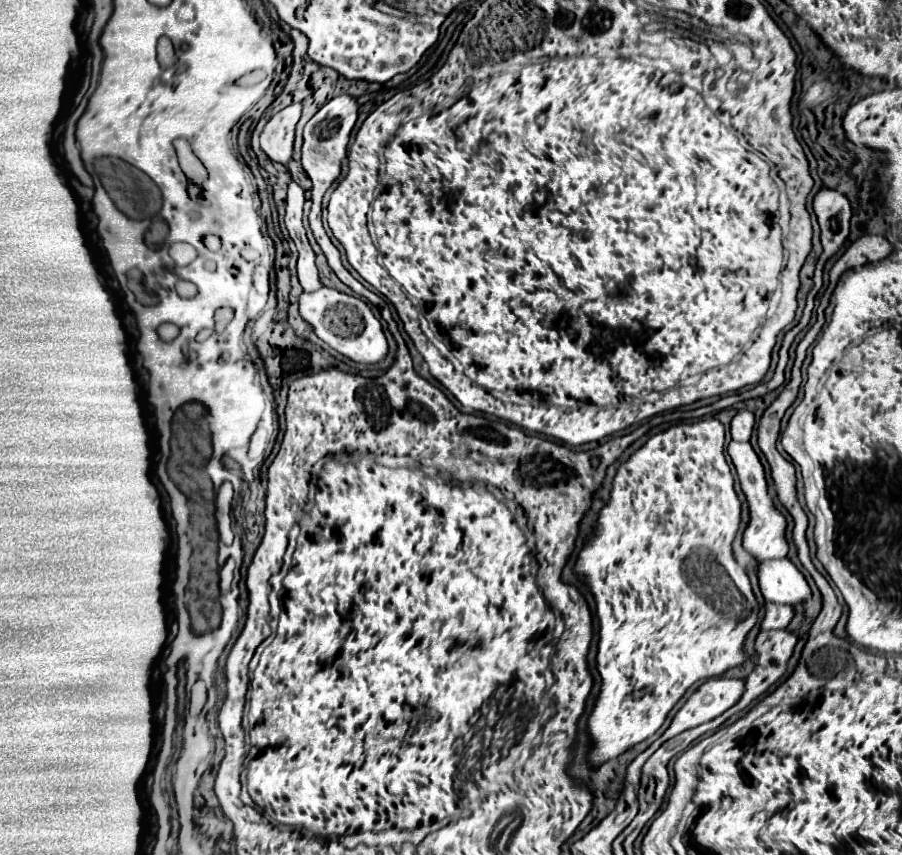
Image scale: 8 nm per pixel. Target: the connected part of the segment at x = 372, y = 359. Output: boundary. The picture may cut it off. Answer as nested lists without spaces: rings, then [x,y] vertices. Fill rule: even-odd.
[[[320,287],[318,291],[302,293],[298,297],[298,309],[300,317],[312,327],[312,331],[340,355],[356,363],[378,363],[386,357],[388,343],[382,333],[382,325],[362,299],[330,287]]]

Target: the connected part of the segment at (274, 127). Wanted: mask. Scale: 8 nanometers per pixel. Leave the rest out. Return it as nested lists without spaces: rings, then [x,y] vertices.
[[[292,103],[278,111],[264,127],[260,135],[262,151],[276,163],[288,165],[292,161],[292,149],[294,149],[294,129],[300,121],[302,105]]]

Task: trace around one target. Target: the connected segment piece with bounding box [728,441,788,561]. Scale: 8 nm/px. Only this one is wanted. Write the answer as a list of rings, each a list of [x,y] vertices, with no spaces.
[[[732,441],[728,445],[728,455],[736,467],[738,479],[740,479],[740,487],[742,493],[748,501],[748,511],[750,511],[750,521],[748,527],[742,533],[742,547],[758,561],[764,559],[780,559],[788,555],[788,543],[784,539],[784,529],[786,529],[786,519],[774,509],[772,499],[768,495],[768,485],[766,485],[766,477],[764,477],[764,467],[758,459],[758,455],[754,453],[750,443],[738,443]]]

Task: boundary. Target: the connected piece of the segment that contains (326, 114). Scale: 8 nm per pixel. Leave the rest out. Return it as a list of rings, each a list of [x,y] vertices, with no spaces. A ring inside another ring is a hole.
[[[338,95],[338,97],[334,97],[332,101],[328,101],[328,103],[306,123],[306,127],[304,127],[302,165],[304,165],[306,175],[308,175],[310,181],[312,181],[312,211],[310,211],[308,221],[310,221],[310,227],[312,227],[314,237],[316,237],[316,243],[320,245],[322,253],[324,253],[326,259],[328,259],[328,265],[330,265],[332,271],[338,275],[338,279],[340,279],[342,283],[346,283],[354,293],[360,293],[362,297],[366,297],[366,299],[368,299],[372,305],[376,305],[378,309],[390,309],[380,295],[368,291],[362,283],[358,283],[358,281],[344,269],[344,265],[340,263],[340,253],[338,253],[338,249],[332,245],[330,237],[326,235],[326,231],[324,231],[324,227],[322,227],[322,219],[320,219],[320,213],[322,213],[322,209],[320,209],[322,197],[324,197],[324,193],[328,191],[328,187],[330,187],[330,185],[340,177],[340,173],[342,173],[342,159],[346,159],[346,149],[348,149],[350,133],[352,133],[352,129],[354,129],[356,119],[358,119],[356,99],[350,97],[350,95]]]

